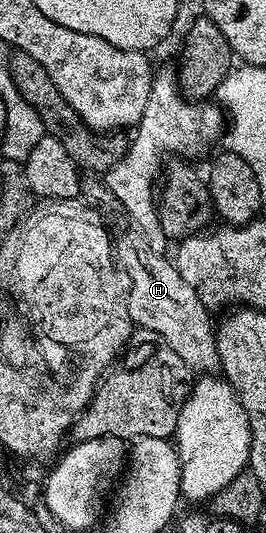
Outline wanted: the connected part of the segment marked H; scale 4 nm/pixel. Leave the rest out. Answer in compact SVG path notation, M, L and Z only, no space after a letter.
M117 236L114 241L114 253L118 258L118 264L130 282L128 306L130 307L133 322L141 330L149 331L148 329L153 329L160 336L159 340L168 348L173 349L188 364L189 370L196 372L197 369L197 374L200 375L208 375L219 370L220 356L216 350L214 317L212 321L211 315L208 314L211 313L209 306L204 305L202 299L198 299L194 287L190 287L190 283L186 283L182 279L182 275L178 275L175 264L169 258L167 261L167 256L164 253L155 253L150 246L144 244L143 240L135 240L131 241L128 237L119 238Z

